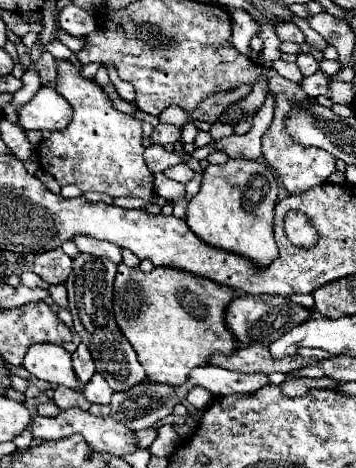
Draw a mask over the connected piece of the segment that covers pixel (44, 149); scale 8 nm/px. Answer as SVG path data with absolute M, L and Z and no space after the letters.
M69 60L57 62L57 86L55 90L71 104L73 118L67 128L51 132L37 148L39 164L49 172L59 186L75 184L83 192L105 192L109 196L133 196L143 200L155 200L153 174L149 172L141 146L141 122L115 110L103 90L91 80L83 78Z

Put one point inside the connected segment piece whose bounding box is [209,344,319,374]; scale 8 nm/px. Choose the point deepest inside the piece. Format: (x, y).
(255, 358)

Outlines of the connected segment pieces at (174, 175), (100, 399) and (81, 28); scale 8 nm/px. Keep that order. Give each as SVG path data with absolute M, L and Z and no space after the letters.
M177 164L177 166L173 166L173 168L167 168L163 174L165 174L167 178L175 180L175 182L187 184L187 182L193 178L193 174L195 174L195 172L193 172L187 164Z
M93 374L93 378L87 382L87 386L83 386L83 394L89 402L95 402L95 404L109 404L111 400L111 386L103 380L103 376L99 374Z
M69 4L59 12L59 24L71 36L87 36L97 28L97 14Z

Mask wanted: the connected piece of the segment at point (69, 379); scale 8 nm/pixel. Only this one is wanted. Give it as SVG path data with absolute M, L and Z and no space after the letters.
M33 344L25 354L23 368L49 384L61 384L67 388L77 388L81 382L73 372L71 354L63 346L55 344Z

